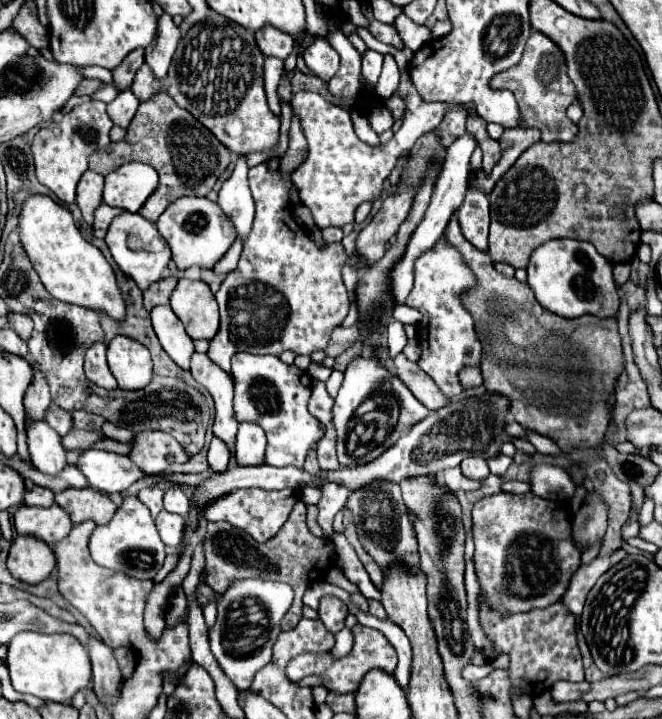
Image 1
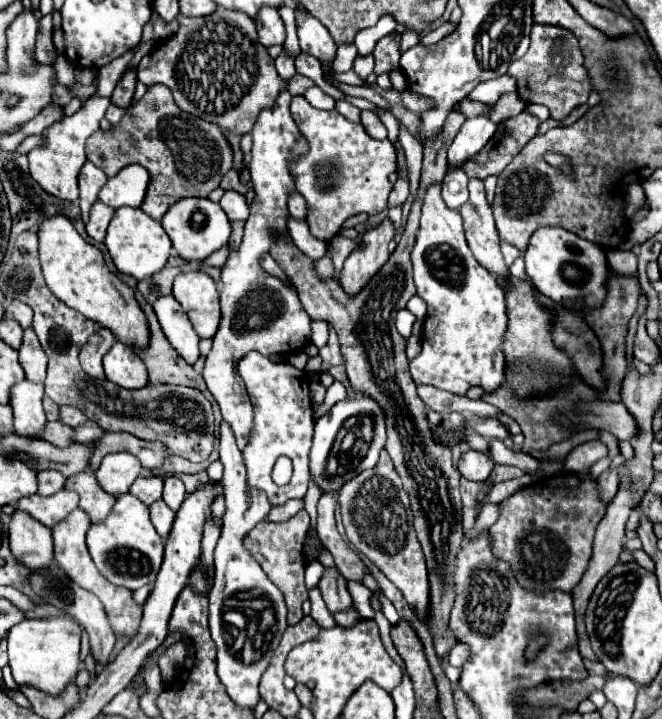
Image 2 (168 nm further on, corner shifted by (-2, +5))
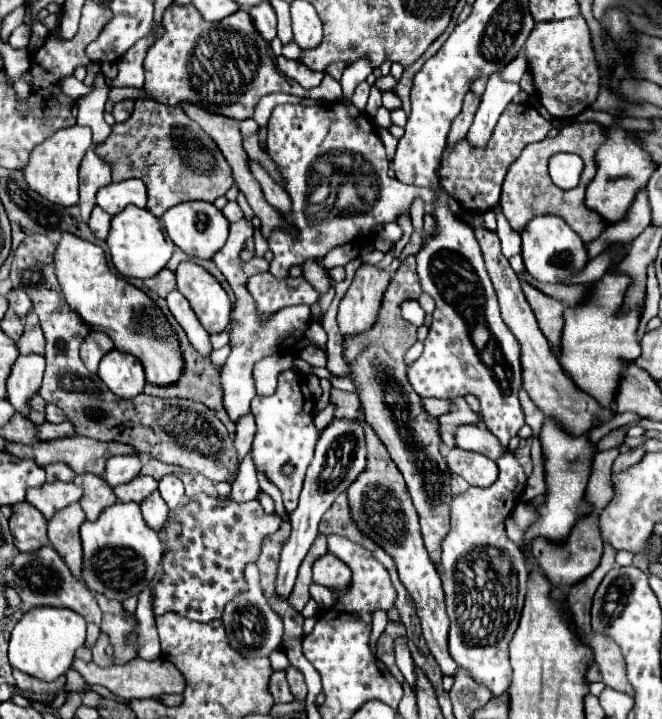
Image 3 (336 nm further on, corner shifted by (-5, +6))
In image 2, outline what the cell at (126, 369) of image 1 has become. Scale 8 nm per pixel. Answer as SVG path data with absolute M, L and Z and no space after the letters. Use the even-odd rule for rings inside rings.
M115 343L103 357L105 377L119 387L139 389L147 385L147 367L143 359L125 343Z

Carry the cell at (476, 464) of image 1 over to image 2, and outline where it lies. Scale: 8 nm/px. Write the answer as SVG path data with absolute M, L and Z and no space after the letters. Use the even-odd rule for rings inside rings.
M467 449L463 455L461 455L461 461L459 461L459 473L469 479L469 481L485 481L493 469L493 459L489 459L489 455L481 453L481 451L473 451L473 449Z

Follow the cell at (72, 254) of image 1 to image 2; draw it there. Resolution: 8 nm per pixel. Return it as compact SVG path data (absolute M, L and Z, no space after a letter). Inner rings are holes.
M63 213L43 219L37 227L39 227L37 237L39 237L41 269L43 269L45 283L51 289L51 293L57 299L61 299L67 307L71 307L71 309L83 313L87 319L99 321L103 327L111 329L121 343L145 347L147 339L149 339L145 315L141 313L141 307L135 301L133 289L129 285L125 285L123 281L119 281L109 271L101 249L97 249L93 243L85 241L73 227L71 219L65 217Z

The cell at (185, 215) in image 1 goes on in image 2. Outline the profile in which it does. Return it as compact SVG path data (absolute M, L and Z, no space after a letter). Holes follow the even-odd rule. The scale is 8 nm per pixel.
M217 187L211 191L209 199L203 197L185 197L181 201L177 201L161 219L161 225L165 229L165 233L169 235L173 249L177 251L177 255L185 261L203 261L205 257L209 257L211 253L219 251L223 245L227 245L229 235L231 235L231 221L227 217L227 213L221 209L219 201L223 195L223 189Z

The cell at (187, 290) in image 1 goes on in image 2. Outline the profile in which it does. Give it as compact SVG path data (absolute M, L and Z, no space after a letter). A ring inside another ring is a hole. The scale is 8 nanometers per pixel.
M203 271L179 273L173 297L181 303L199 337L213 337L219 327L219 293L213 279Z

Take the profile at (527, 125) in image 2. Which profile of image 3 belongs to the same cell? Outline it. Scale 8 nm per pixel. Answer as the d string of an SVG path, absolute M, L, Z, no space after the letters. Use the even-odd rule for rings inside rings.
M508 104L508 108L502 112L492 138L484 148L470 146L468 140L460 140L454 146L446 146L440 168L436 170L440 178L440 186L462 206L464 212L476 212L476 214L486 214L500 202L500 190L502 182L506 178L506 172L510 164L520 156L520 152L532 144L540 142L548 136L552 124L538 114L536 108L530 104ZM528 120L528 122L524 122ZM472 194L472 196L466 196Z

